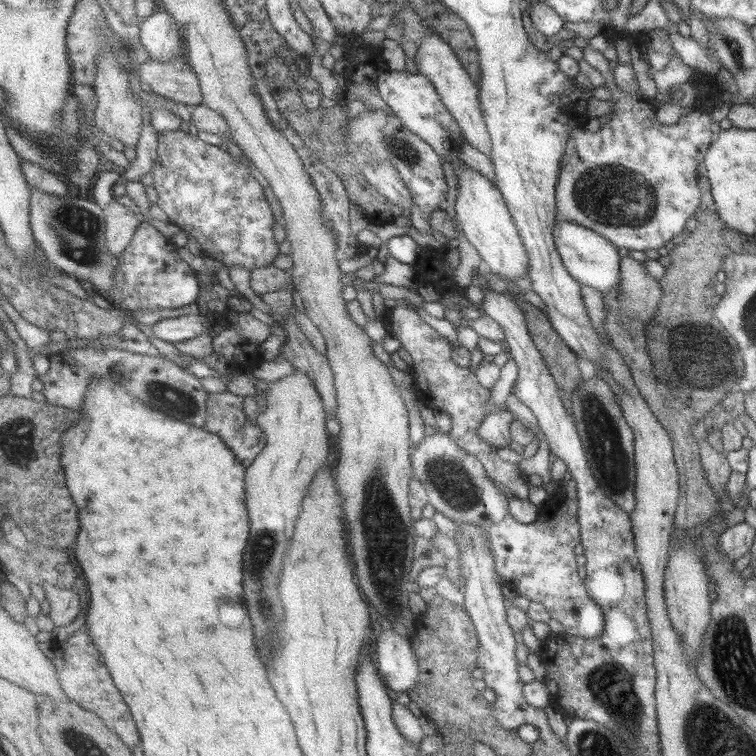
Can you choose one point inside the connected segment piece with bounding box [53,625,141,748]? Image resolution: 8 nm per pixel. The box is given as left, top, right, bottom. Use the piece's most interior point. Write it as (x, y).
(86, 678)

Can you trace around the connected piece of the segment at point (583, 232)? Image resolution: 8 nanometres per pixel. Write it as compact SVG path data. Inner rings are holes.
M557 222L554 232L558 251L563 262L575 280L582 285L591 286L604 294L616 297L616 284L618 283L618 272L621 263L617 247L593 232L589 228L583 228L574 222Z

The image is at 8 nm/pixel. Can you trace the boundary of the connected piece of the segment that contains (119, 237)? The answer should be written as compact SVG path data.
M115 200L105 206L104 211L108 222L108 249L121 256L133 242L142 223L141 216L135 209L123 206Z

